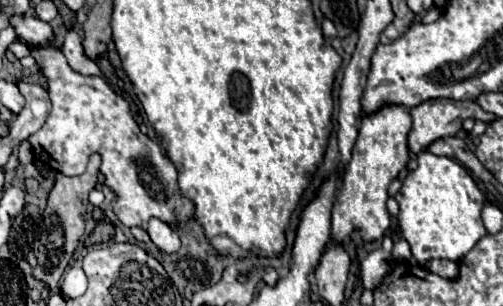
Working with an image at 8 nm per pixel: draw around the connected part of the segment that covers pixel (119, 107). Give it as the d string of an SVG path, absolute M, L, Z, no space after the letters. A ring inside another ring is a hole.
M51 46L31 48L31 56L37 60L41 72L47 78L47 92L49 92L49 100L53 104L43 128L29 138L35 154L45 156L43 160L47 160L57 172L61 172L65 176L83 174L89 156L95 152L101 154L101 160L103 160L101 174L105 176L105 186L111 192L115 192L115 196L117 196L117 200L113 204L113 212L119 218L119 222L127 228L139 226L139 228L147 230L147 224L151 218L159 218L167 224L187 224L187 222L195 220L195 204L181 194L179 184L177 184L175 164L171 162L169 156L163 154L163 150L157 142L153 142L151 138L141 134L137 122L133 120L133 116L129 112L129 104L125 102L125 98L119 96L101 76L83 76L83 74L75 72L73 68L69 68L65 56L57 48L51 48Z

